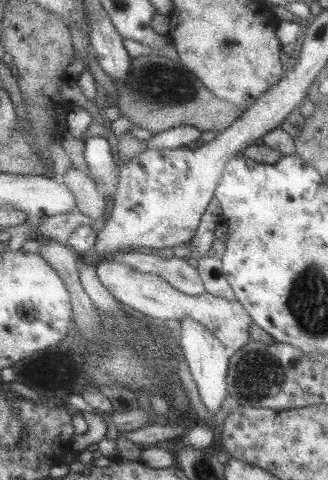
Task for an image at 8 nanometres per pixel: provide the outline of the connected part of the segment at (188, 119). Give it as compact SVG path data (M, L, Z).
M160 54L130 57L130 74L124 86L118 80L112 80L112 83L117 92L115 106L119 114L132 121L134 126L149 132L192 126L201 132L219 133L231 126L243 113L240 107L216 98L179 60L172 60Z

